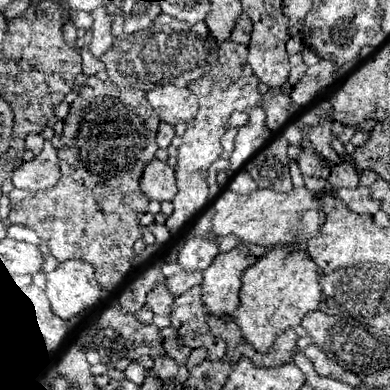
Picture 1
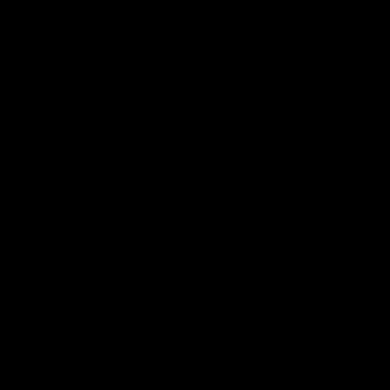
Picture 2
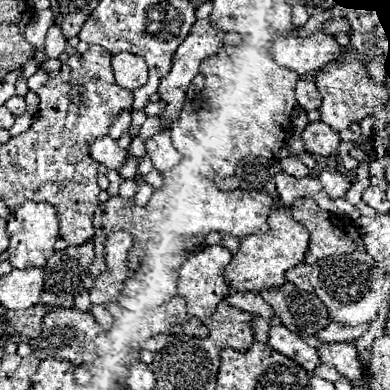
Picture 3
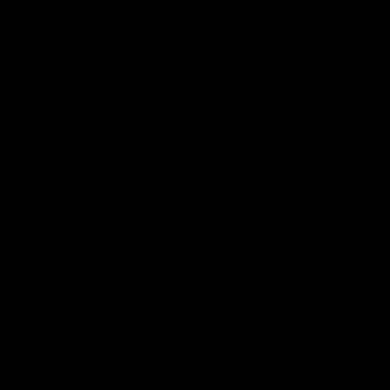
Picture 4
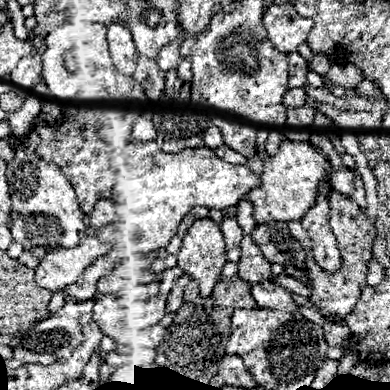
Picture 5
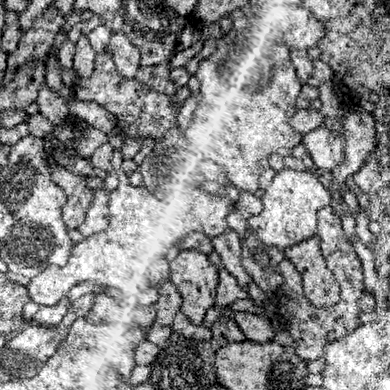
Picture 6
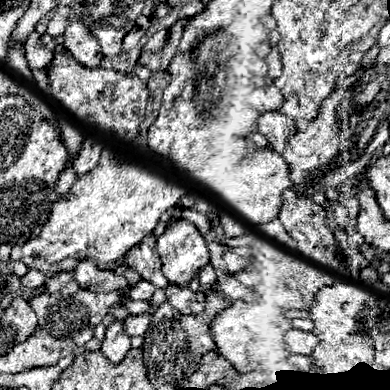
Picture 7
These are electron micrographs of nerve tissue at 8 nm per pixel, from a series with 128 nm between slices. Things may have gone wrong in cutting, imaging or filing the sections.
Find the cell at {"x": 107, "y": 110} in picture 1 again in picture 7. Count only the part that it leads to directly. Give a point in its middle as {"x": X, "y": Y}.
{"x": 109, "y": 107}

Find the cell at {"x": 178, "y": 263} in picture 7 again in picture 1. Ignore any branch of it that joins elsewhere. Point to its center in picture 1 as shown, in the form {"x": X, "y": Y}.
{"x": 222, "y": 282}

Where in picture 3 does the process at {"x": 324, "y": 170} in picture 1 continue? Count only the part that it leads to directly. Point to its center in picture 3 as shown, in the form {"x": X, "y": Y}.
{"x": 293, "y": 166}

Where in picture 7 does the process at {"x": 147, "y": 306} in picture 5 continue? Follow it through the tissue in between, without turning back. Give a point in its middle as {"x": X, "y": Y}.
{"x": 117, "y": 345}

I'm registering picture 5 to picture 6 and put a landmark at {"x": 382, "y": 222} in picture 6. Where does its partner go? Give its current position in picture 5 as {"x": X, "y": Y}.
{"x": 385, "y": 183}

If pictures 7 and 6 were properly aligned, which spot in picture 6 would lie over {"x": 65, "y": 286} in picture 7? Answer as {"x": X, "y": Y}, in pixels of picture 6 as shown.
{"x": 71, "y": 320}

